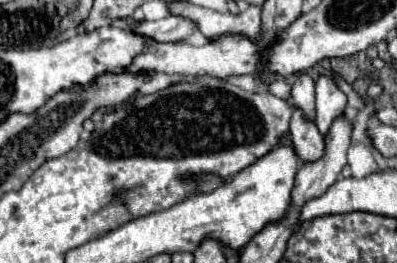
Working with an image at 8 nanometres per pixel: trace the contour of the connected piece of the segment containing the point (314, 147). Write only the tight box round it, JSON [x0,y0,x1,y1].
[290,108,324,162]

